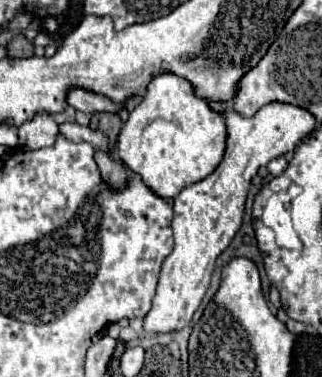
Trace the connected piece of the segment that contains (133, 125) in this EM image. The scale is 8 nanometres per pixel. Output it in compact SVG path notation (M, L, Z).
M163 72L149 82L145 98L129 114L129 120L121 126L117 140L117 158L129 170L139 172L143 176L143 182L153 192L159 192L159 196L173 200L185 186L207 178L219 166L219 160L223 160L225 154L225 140L227 140L227 126L223 114L211 110L209 100L199 98L189 80L175 76L171 72Z

